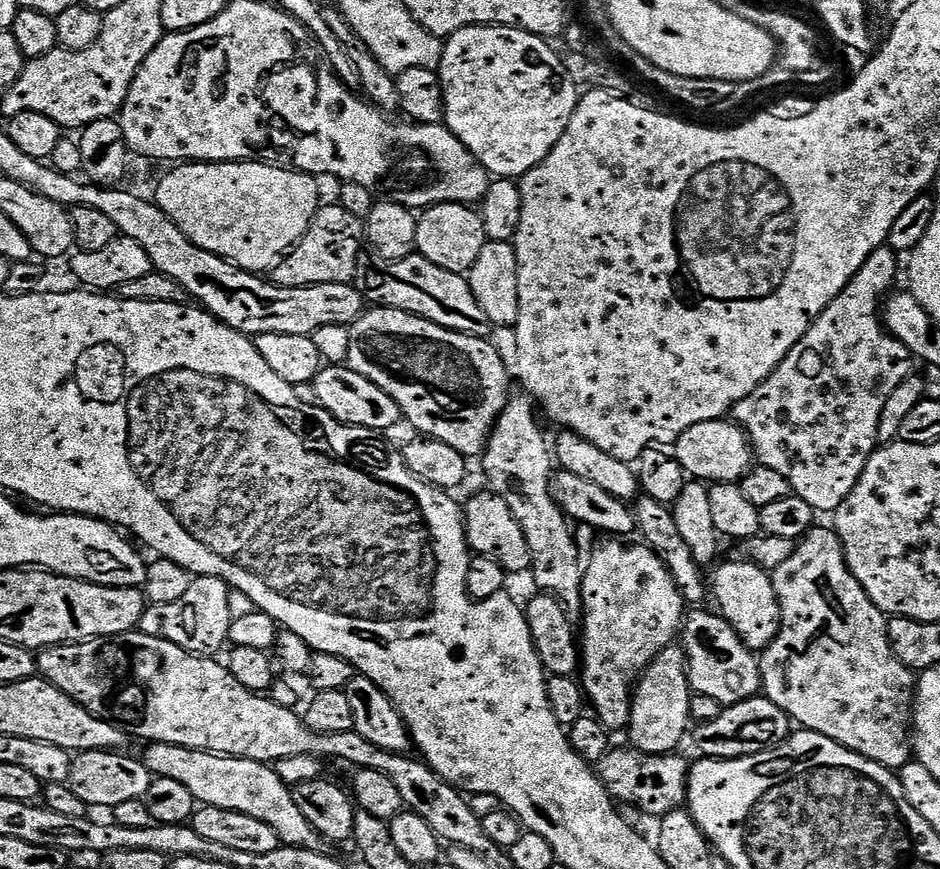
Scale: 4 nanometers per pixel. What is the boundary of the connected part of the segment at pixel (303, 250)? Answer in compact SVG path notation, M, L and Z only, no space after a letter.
M325 203L317 208L310 226L296 247L271 269L272 283L283 288L309 288L312 284L351 284L356 278L356 263L366 236L365 225L340 203Z

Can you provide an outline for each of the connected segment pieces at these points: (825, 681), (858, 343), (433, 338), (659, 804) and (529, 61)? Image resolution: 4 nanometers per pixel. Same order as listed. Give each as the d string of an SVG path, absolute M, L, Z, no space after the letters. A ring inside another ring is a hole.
M812 527L793 547L790 558L786 558L786 562L782 562L782 566L778 566L778 570L771 573L771 577L776 597L780 603L780 629L774 642L770 642L770 646L765 648L759 657L763 695L767 696L770 702L774 702L774 706L782 709L788 719L799 725L801 729L822 734L826 738L838 742L846 750L857 752L859 756L870 762L878 762L883 768L893 770L899 770L902 766L909 764L914 756L914 745L910 739L910 725L914 715L914 697L918 680L912 669L902 666L902 662L898 662L898 658L892 655L892 647L888 641L888 620L884 613L878 610L878 606L874 606L874 602L870 602L870 598L866 594L866 590L862 590L858 578L854 578L854 574L850 574L848 564L844 560L840 539L836 537L835 531L831 527Z
M887 246L874 250L874 254L870 254L870 258L866 258L866 262L862 262L862 270L858 270L858 274L854 274L854 278L850 278L850 282L841 290L838 298L834 298L830 302L830 306L826 306L826 310L822 310L820 317L812 323L810 330L806 330L806 334L800 339L798 346L794 346L794 350L790 350L790 354L786 354L786 358L782 358L782 362L777 368L754 391L746 394L746 398L742 398L742 402L733 406L730 413L731 419L740 425L740 429L746 433L748 440L752 443L755 459L763 467L782 474L782 478L786 478L791 495L802 498L802 502L810 505L813 513L816 514L820 514L820 512L835 513L836 508L842 506L842 502L846 502L846 494L850 494L850 490L854 490L858 478L862 478L862 470L866 470L866 462L878 447L878 422L882 418L882 406L886 406L886 398L890 398L890 394L894 394L894 386L898 386L914 372L912 351L898 338L894 338L892 333L884 327L881 316L882 305L895 289L892 287L896 284L896 271L899 268L901 271L902 268L902 264L896 260L899 260L897 253Z
M372 306L350 325L350 354L346 364L347 367L354 369L358 374L362 374L362 378L370 378L370 382L374 382L374 386L386 390L386 394L390 394L390 398L394 398L394 402L398 402L401 417L405 421L409 420L416 427L415 431L419 435L429 436L432 440L446 442L448 446L454 446L454 450L461 452L465 458L473 458L472 456L479 457L483 453L484 447L488 444L488 435L492 433L492 428L496 425L496 419L502 414L510 395L510 389L508 389L509 365L508 368L504 365L504 360L500 357L499 350L491 344L492 342L491 339L482 336L472 336L468 332L455 332L449 328L443 328L426 318L403 312L397 308Z
M631 746L611 749L596 765L596 773L613 799L632 803L637 811L659 818L681 807L687 799L690 762L679 753L650 755Z
M475 24L469 28L463 28L455 32L453 36L447 37L443 41L443 45L444 53L438 69L440 84L444 87L443 123L464 143L466 148L470 150L470 154L474 154L474 158L488 171L489 177L519 178L526 175L530 169L538 166L538 162L542 162L546 158L546 154L550 154L550 150L554 150L558 138L562 138L562 134L576 109L578 85L575 78L572 77L569 65L565 61L564 64L560 61L559 54L551 48L553 45L547 39L521 28L507 28L504 24Z

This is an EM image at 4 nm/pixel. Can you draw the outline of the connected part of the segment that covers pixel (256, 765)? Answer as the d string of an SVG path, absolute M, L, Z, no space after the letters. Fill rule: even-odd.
M153 744L142 753L144 764L152 771L153 777L170 778L186 786L196 799L197 805L218 810L234 810L238 814L250 814L258 822L266 822L274 834L278 834L285 848L305 848L321 851L322 837L306 817L298 810L292 797L292 788L278 778L275 767L237 756L222 756L219 752L206 752L199 748L183 748L177 744Z

